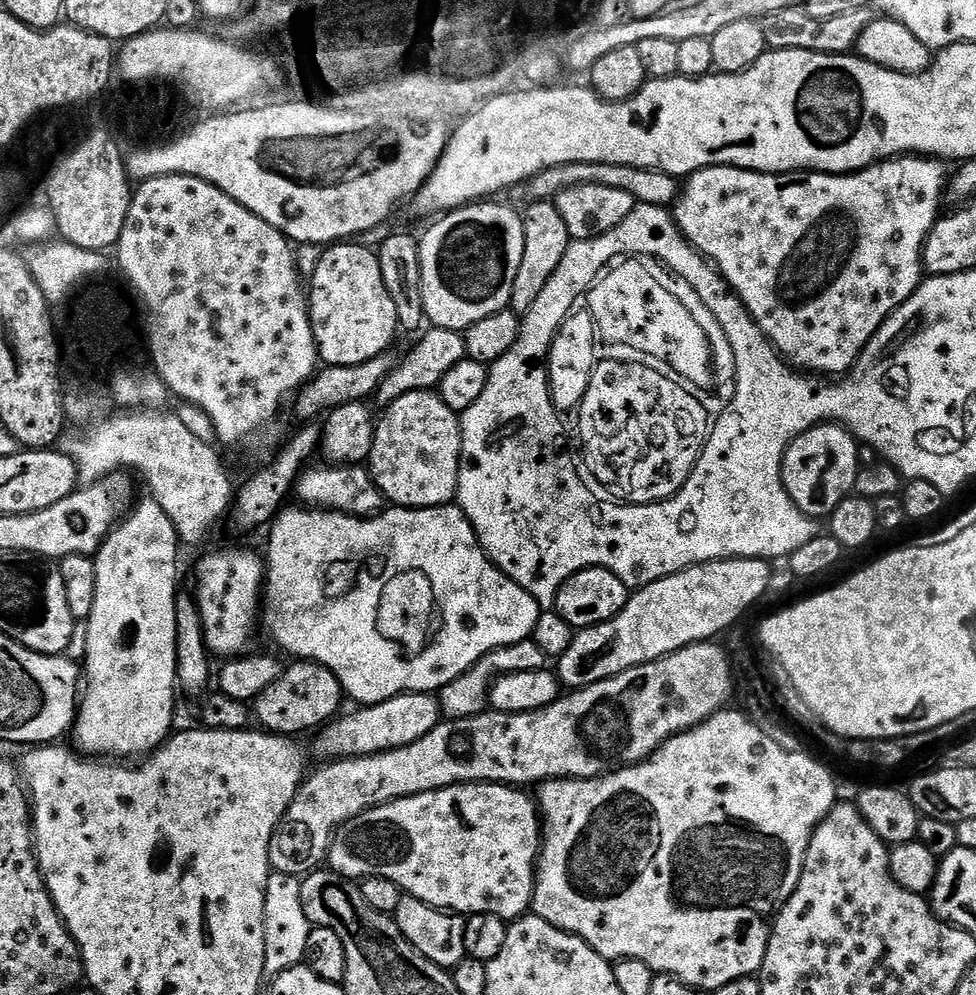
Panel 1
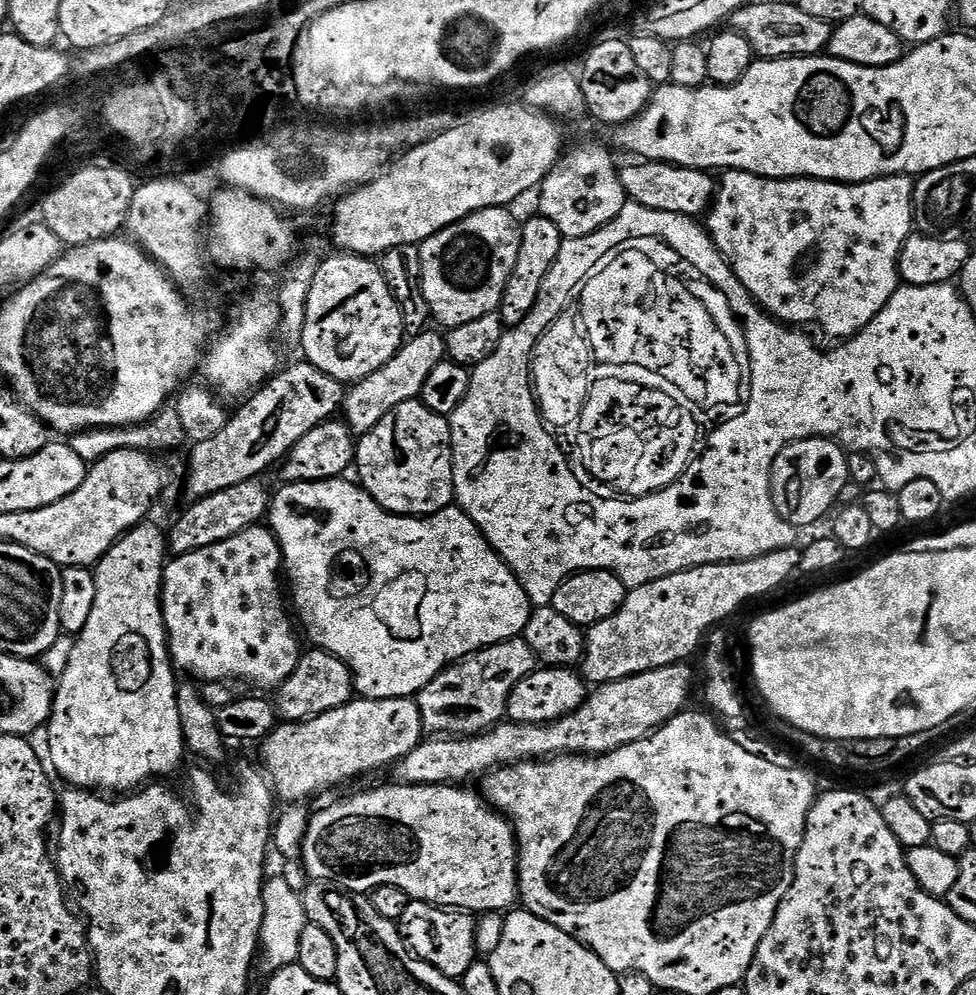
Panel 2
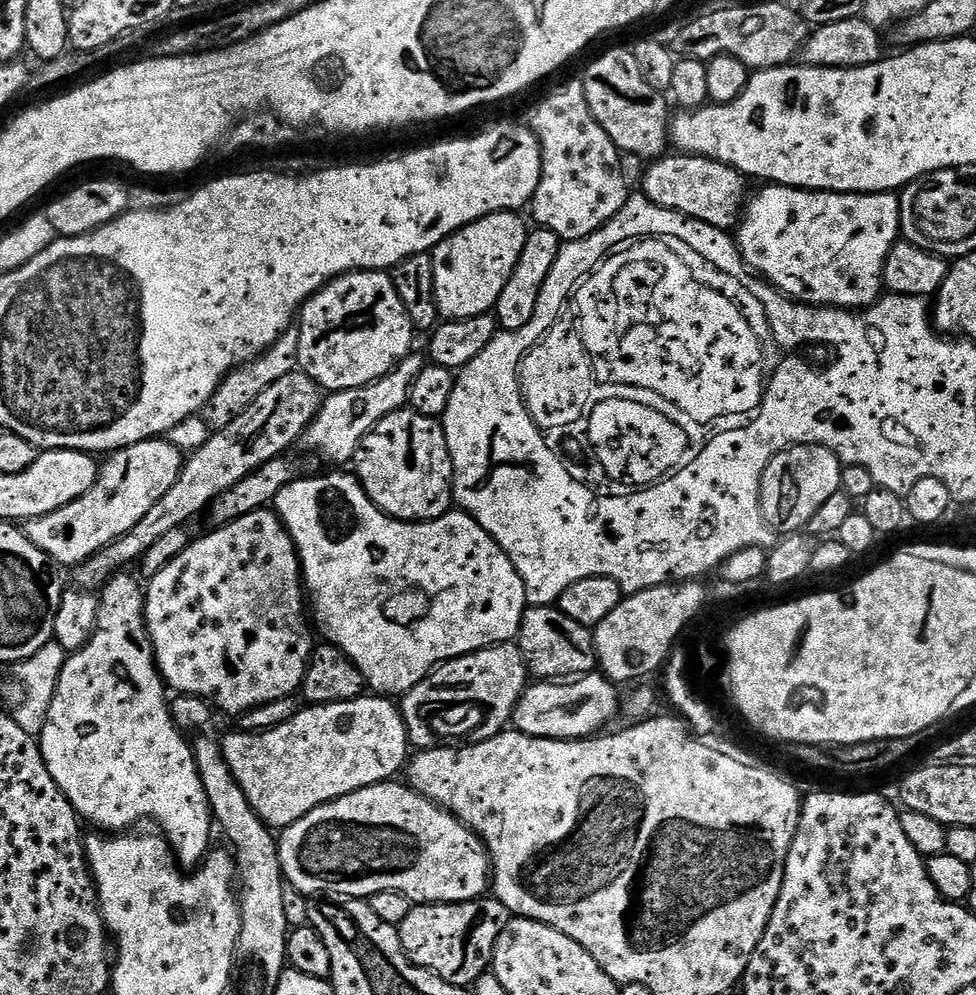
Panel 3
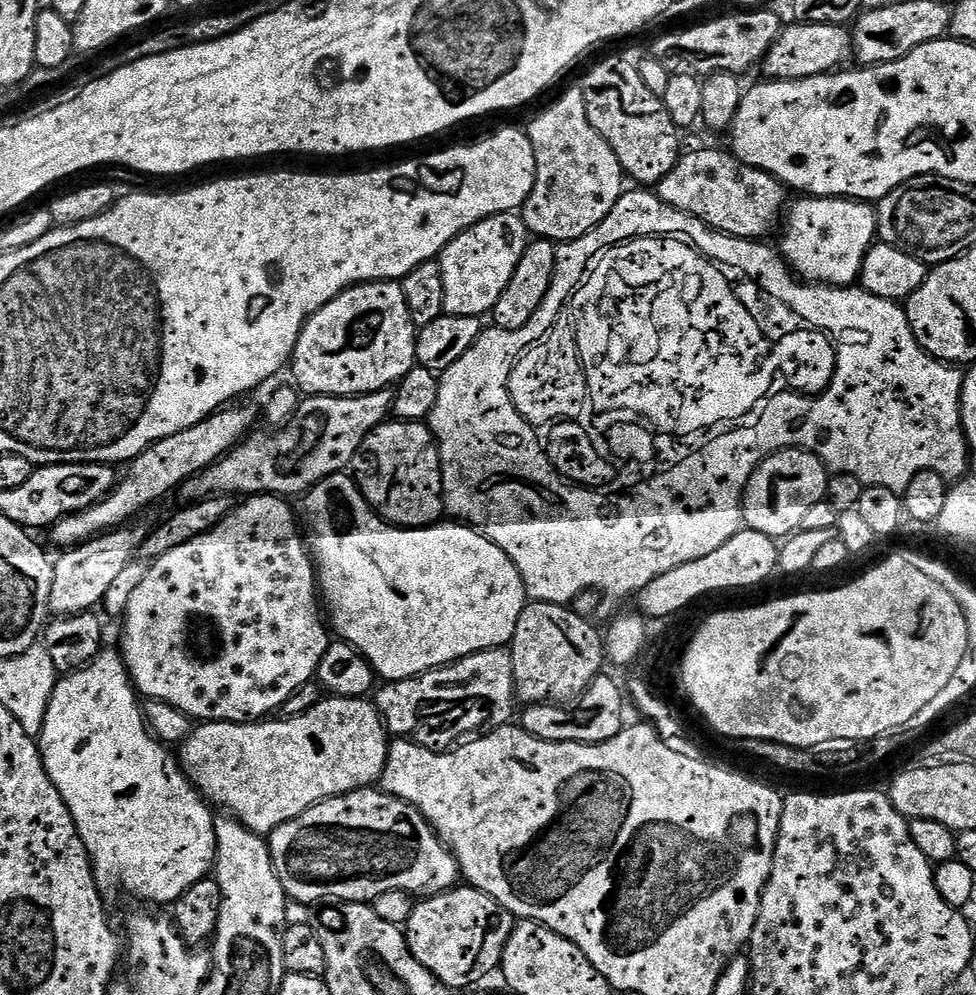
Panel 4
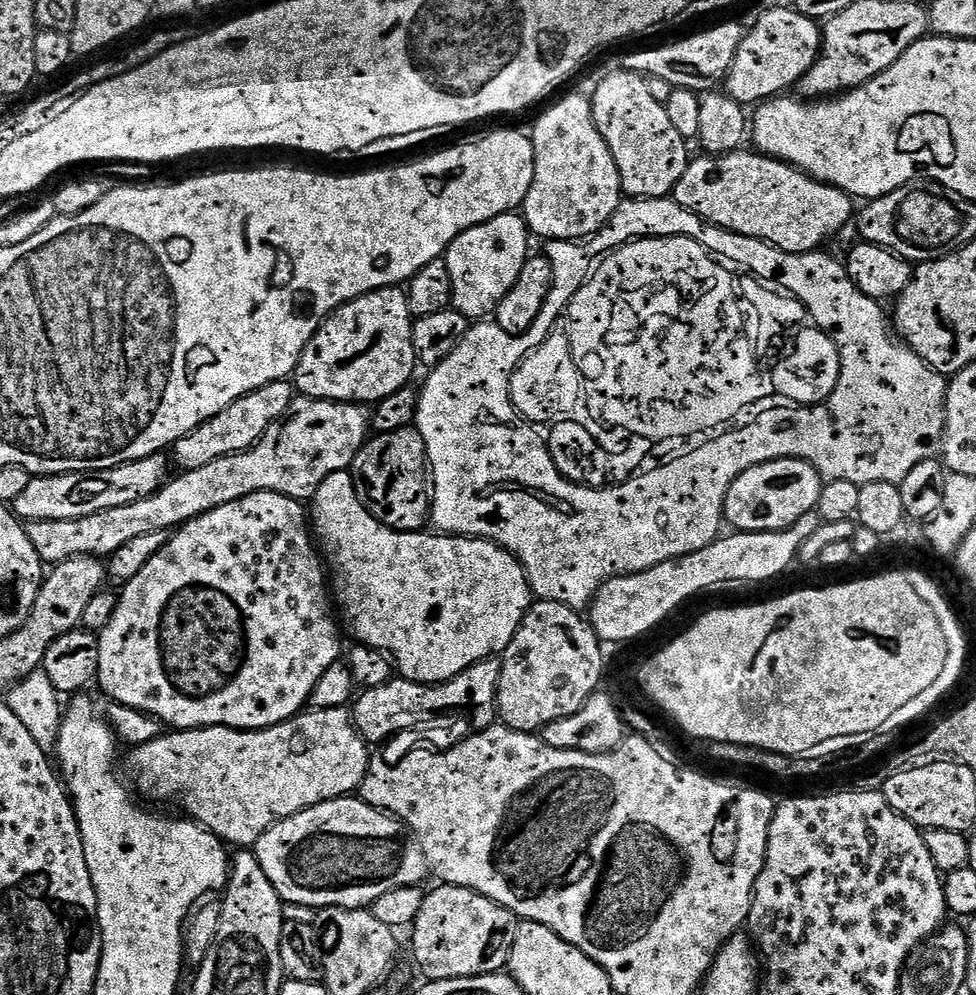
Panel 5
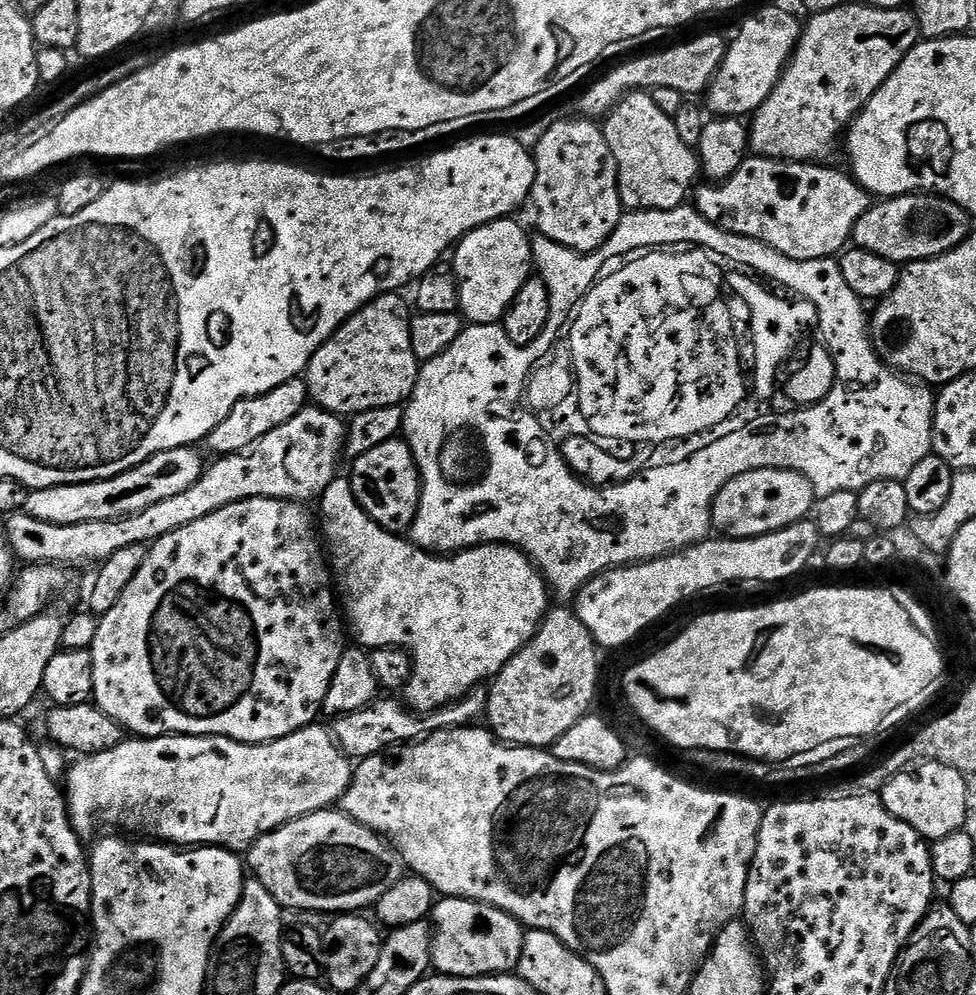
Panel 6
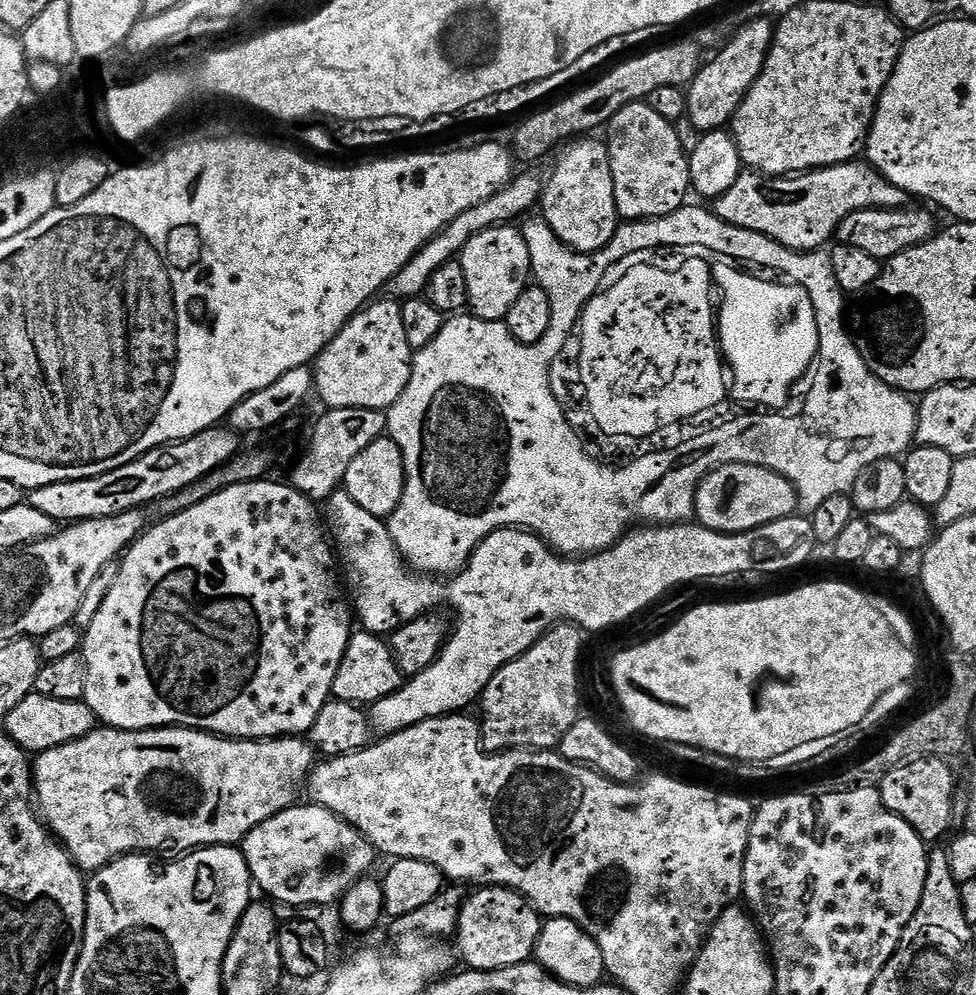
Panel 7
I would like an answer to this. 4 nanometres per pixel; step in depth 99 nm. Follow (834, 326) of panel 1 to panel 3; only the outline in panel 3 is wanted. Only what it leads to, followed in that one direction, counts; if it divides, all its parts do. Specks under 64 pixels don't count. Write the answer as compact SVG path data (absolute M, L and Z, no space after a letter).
M769 183L761 192L751 193L750 199L742 209L738 227L734 232L740 257L757 277L763 278L771 284L777 292L783 292L789 300L801 304L814 304L821 308L847 308L849 310L863 310L875 304L882 295L884 288L884 267L886 254L898 242L900 236L900 198L891 192L813 192L807 188L787 188L784 184Z

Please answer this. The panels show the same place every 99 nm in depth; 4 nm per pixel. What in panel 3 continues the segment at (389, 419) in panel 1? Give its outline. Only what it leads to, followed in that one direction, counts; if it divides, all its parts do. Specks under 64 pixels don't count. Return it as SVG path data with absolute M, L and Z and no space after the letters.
M408 406L401 408L399 412L390 413L368 431L366 438L362 438L354 457L355 464L354 475L366 494L386 515L393 516L396 520L436 520L445 516L453 507L452 459L446 446L444 425L439 419L413 412Z

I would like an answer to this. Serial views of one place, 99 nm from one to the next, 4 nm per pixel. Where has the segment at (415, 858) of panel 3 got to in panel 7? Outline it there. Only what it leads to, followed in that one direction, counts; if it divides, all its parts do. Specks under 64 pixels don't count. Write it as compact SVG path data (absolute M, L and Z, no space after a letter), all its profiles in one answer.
M311 802L305 803L305 808L301 806L293 806L287 808L284 812L279 812L274 818L270 818L266 822L262 822L258 826L254 826L254 830L250 830L250 834L246 834L242 841L242 851L246 862L248 863L248 869L252 875L255 887L260 888L268 896L273 896L280 904L289 904L292 908L308 908L311 904L332 904L335 905L337 901L343 897L344 893L350 891L357 882L365 879L369 875L368 872L376 864L378 859L378 853L375 848L372 847L372 843L360 833L360 831L354 826L347 824L341 816L335 816L330 810L321 808Z

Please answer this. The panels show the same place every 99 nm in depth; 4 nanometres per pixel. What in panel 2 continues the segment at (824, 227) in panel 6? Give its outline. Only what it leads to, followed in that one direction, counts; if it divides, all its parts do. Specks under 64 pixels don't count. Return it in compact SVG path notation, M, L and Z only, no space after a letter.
M661 160L632 162L629 168L620 168L620 181L625 197L633 204L650 206L650 210L662 210L670 214L682 214L700 218L711 209L718 187L703 168L683 168L677 164L664 164Z

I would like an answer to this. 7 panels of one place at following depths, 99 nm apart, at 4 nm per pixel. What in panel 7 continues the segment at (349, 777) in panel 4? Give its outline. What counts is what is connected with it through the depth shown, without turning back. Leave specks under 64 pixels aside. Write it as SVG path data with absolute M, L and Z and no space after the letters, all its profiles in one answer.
M100 726L96 731L74 742L54 746L35 757L34 800L38 805L39 815L48 826L48 831L64 845L66 851L71 854L72 861L85 873L91 874L100 868L105 868L111 860L116 860L119 856L164 854L160 852L187 854L198 848L239 845L244 836L250 834L250 830L254 830L254 826L274 818L279 812L284 812L297 803L296 795L302 792L308 776L317 763L317 749L307 739L300 736L281 736L274 740L237 740L179 726L150 728L147 732L123 732L121 728Z

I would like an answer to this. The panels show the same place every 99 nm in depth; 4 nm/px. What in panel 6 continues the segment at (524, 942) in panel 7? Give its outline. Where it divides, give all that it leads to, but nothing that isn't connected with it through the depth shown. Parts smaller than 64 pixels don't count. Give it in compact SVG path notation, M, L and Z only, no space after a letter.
M475 895L444 896L437 899L431 913L432 929L432 968L445 976L490 976L508 974L520 963L524 945L525 925L522 926L504 908L475 900Z

